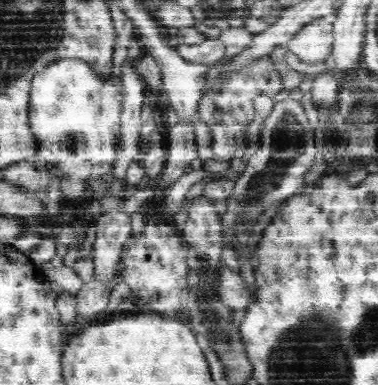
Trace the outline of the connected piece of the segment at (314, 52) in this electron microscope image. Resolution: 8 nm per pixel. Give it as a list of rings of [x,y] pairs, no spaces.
[[[318,18],[304,25],[286,46],[304,62],[329,61],[333,51],[334,31],[330,18]]]

